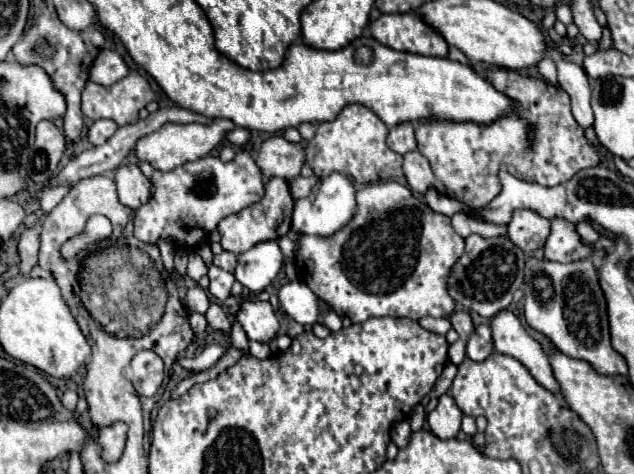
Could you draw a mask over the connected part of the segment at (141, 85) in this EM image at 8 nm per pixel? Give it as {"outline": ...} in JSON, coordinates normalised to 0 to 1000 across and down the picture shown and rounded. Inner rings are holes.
{"outline":[[[207,152],[178,181],[156,181],[137,173],[131,190],[131,236],[144,253],[175,249],[188,266],[213,262],[219,253],[219,232],[229,228],[244,207],[235,173],[219,156]]]}

